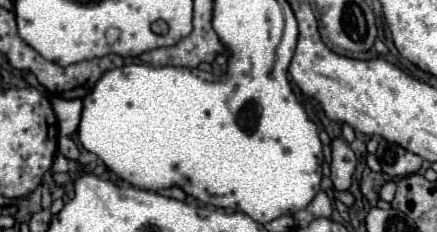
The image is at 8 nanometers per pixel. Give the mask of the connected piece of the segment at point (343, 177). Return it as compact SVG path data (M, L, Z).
M344 139L332 141L332 165L330 165L330 179L336 191L346 191L352 185L352 175L356 169L354 151L348 147Z

